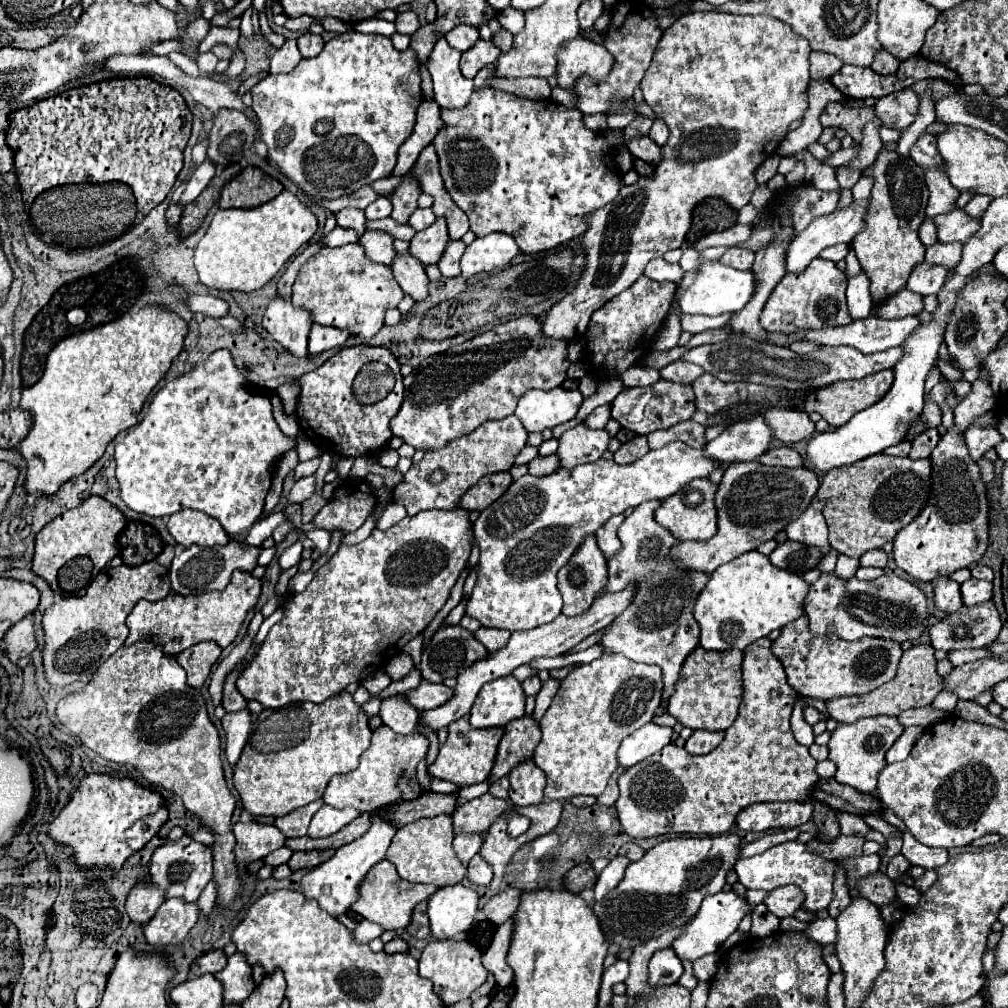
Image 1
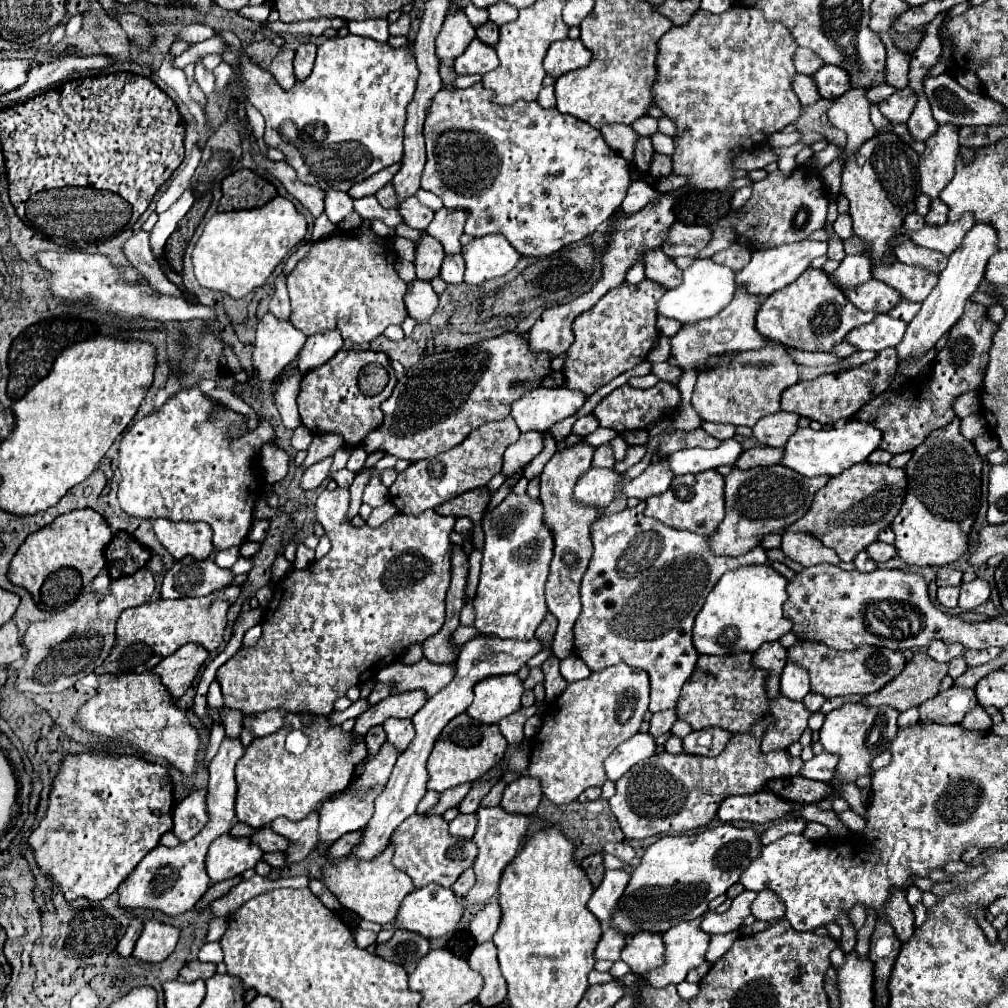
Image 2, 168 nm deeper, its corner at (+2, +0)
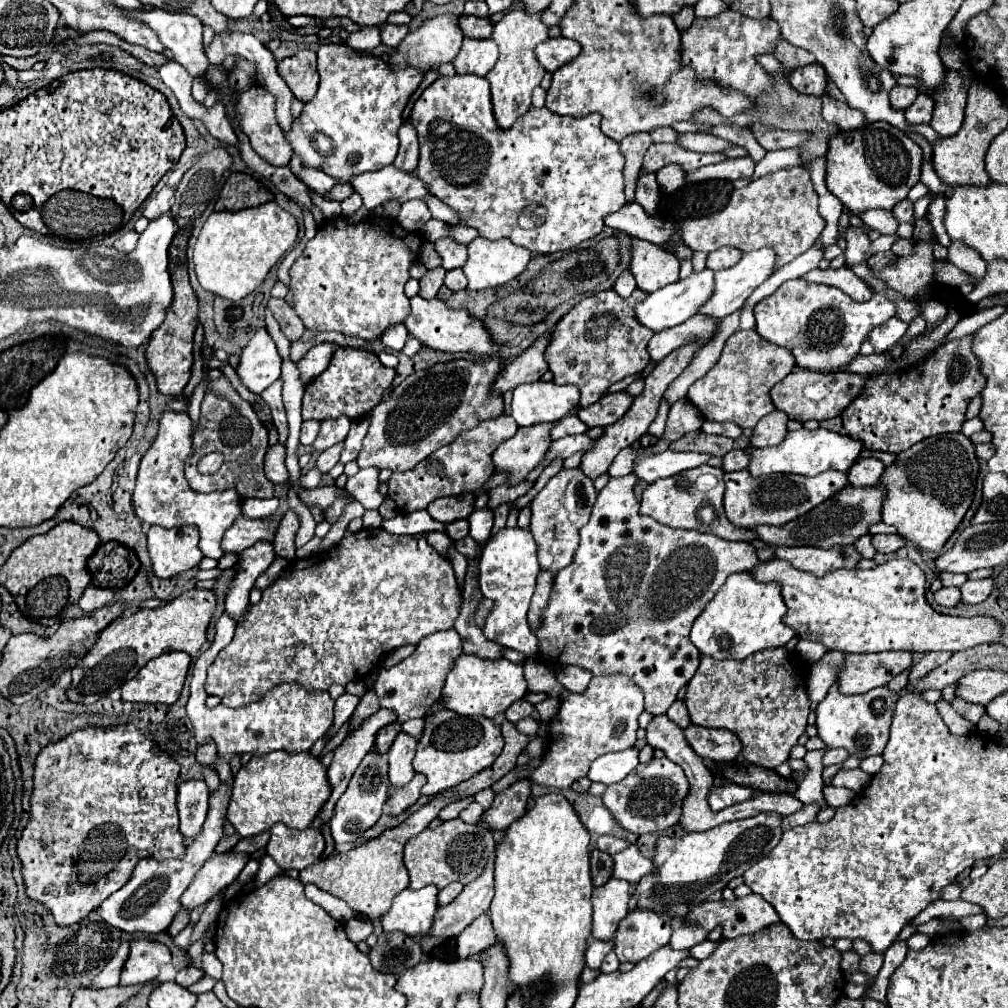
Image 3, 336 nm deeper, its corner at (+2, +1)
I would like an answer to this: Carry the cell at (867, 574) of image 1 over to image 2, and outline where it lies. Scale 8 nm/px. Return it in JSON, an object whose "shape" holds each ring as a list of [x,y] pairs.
{"shape":[[[860,552],[860,554],[856,556],[854,564],[856,564],[856,570],[858,570],[858,572],[874,572],[874,570],[878,568],[878,566],[866,556],[866,552]]]}

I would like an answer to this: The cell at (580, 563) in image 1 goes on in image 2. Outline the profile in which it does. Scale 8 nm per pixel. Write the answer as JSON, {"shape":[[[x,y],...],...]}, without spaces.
{"shape":[[[580,440],[578,444],[564,448],[562,452],[556,452],[540,474],[540,498],[544,504],[544,516],[546,516],[546,524],[552,526],[554,530],[554,558],[550,564],[550,578],[546,582],[546,604],[548,604],[548,610],[558,618],[558,630],[554,634],[552,652],[560,660],[570,656],[574,650],[572,628],[574,628],[574,620],[582,612],[578,584],[582,582],[582,576],[590,564],[590,556],[592,556],[590,528],[594,520],[598,520],[596,508],[588,508],[572,502],[572,488],[576,480],[590,468],[594,450],[596,450],[594,446]]]}

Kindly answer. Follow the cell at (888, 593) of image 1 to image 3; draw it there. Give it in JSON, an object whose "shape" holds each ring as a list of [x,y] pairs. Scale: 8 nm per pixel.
{"shape":[[[772,559],[758,563],[750,575],[760,583],[778,583],[782,589],[784,603],[788,613],[784,615],[784,623],[792,627],[800,639],[820,641],[830,651],[838,649],[844,653],[878,653],[878,651],[964,651],[968,647],[976,647],[980,643],[994,643],[1000,639],[1000,625],[992,617],[950,617],[936,613],[926,597],[924,597],[924,573],[922,569],[906,559],[888,561],[878,565],[876,569],[862,571],[832,571],[826,577],[816,577],[806,571],[792,567],[782,559]]]}

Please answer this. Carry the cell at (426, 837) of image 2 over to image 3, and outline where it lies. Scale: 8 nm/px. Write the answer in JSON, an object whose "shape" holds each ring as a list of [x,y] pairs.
{"shape":[[[462,819],[444,821],[436,829],[426,829],[412,837],[404,847],[404,865],[410,873],[410,889],[420,889],[426,885],[436,885],[438,889],[460,881],[468,885],[482,875],[486,861],[496,849],[494,833],[484,825],[470,825]]]}

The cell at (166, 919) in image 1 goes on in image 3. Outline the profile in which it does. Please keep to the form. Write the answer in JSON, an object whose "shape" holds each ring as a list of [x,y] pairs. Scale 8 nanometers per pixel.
{"shape":[[[140,939],[130,943],[130,953],[128,959],[122,967],[120,975],[120,985],[136,985],[136,983],[146,983],[156,979],[160,973],[160,965],[170,963],[172,955],[166,945]]]}

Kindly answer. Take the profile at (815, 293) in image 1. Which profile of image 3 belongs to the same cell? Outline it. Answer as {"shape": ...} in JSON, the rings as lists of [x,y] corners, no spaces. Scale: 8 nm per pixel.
{"shape":[[[804,279],[782,283],[776,293],[754,307],[758,335],[786,347],[794,355],[798,367],[820,373],[832,373],[846,367],[858,357],[860,345],[868,339],[868,333],[894,315],[894,303],[882,293],[874,293],[870,301],[856,303],[836,287],[814,285]]]}

